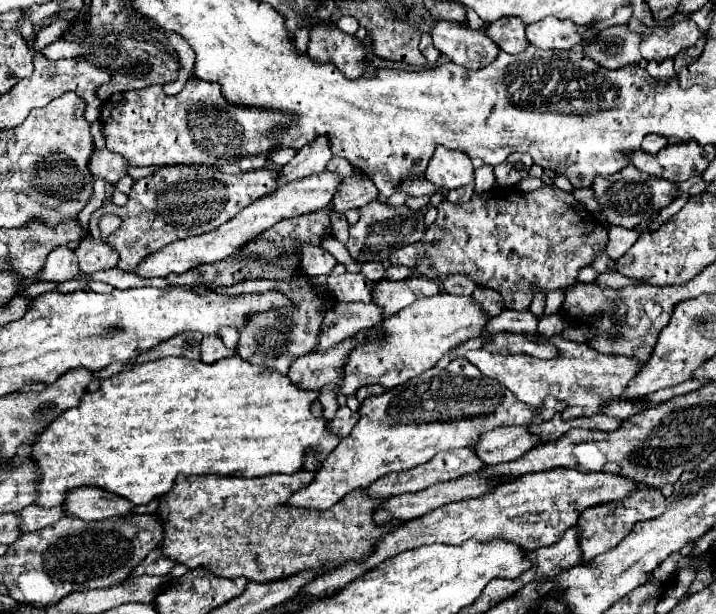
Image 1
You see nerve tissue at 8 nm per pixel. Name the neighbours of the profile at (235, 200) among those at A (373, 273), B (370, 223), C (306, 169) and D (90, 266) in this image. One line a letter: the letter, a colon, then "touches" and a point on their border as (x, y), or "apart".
A: apart
B: apart
C: touches (280, 176)
D: touches (107, 246)

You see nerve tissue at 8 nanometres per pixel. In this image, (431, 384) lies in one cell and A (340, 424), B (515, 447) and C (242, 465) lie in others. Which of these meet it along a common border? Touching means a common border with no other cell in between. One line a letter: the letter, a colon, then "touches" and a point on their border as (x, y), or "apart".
A: touches (355, 425)
B: touches (495, 428)
C: touches (332, 450)

